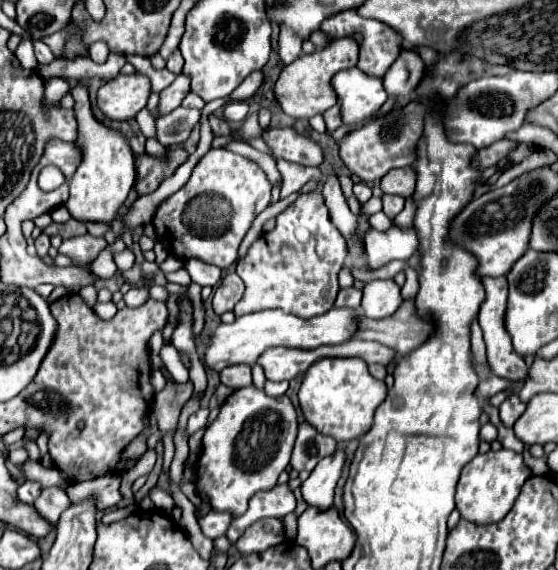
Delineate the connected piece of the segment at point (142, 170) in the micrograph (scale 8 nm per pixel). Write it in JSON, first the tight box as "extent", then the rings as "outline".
{"extent":[134,148,188,196],"outline":[[[176,148],[166,152],[166,158],[156,158],[150,154],[134,154],[134,168],[136,168],[136,192],[138,196],[154,192],[168,176],[176,172],[188,160],[188,152],[184,148]]]}

